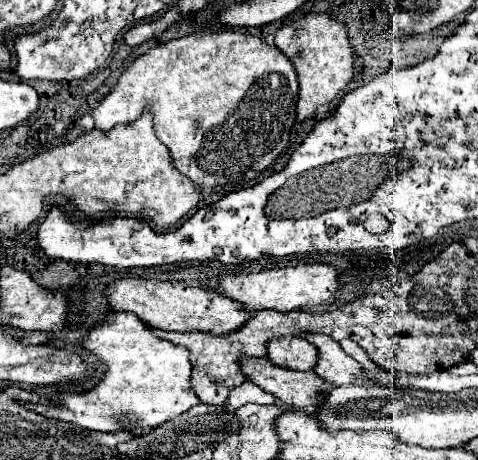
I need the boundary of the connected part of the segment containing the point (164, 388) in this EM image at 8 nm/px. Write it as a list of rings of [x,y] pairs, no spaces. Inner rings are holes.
[[[108,311],[104,319],[88,329],[80,345],[104,365],[104,377],[96,387],[84,393],[58,391],[56,407],[44,403],[26,403],[24,407],[52,419],[76,423],[92,431],[120,431],[135,427],[158,427],[168,419],[200,403],[190,387],[188,349],[152,335],[144,321],[132,313]]]

